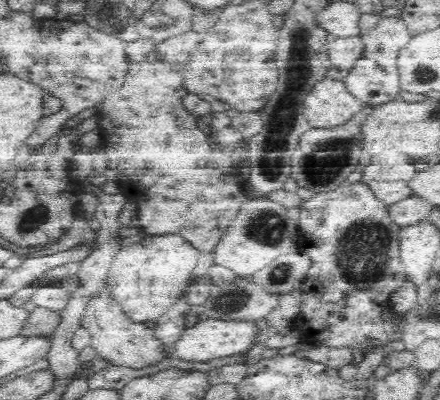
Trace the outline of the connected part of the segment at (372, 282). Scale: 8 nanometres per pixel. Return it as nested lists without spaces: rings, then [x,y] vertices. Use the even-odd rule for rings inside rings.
[[[342,183],[336,190],[315,193],[307,202],[302,202],[297,220],[298,232],[309,242],[307,256],[311,260],[301,286],[301,312],[296,316],[291,329],[300,333],[301,342],[310,345],[352,348],[353,358],[349,366],[358,366],[367,354],[387,346],[389,342],[403,340],[406,319],[397,314],[391,304],[391,294],[395,294],[408,280],[405,267],[400,259],[400,228],[387,217],[386,205],[375,199],[371,190],[363,184]]]

